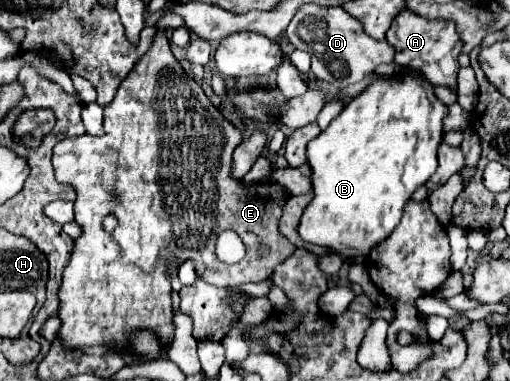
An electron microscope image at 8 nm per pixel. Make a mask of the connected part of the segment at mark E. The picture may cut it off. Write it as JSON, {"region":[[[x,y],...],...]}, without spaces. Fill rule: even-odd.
{"region":[[[157,28],[155,36],[153,36],[153,42],[151,42],[151,48],[135,62],[131,74],[121,82],[119,90],[115,92],[115,98],[105,106],[105,120],[103,120],[103,128],[105,128],[105,134],[95,138],[95,136],[89,136],[89,134],[83,134],[79,138],[67,138],[67,142],[59,142],[53,150],[53,168],[55,168],[55,176],[57,180],[63,184],[63,186],[71,186],[77,194],[77,200],[75,200],[75,222],[81,226],[81,236],[75,240],[75,246],[73,246],[73,252],[71,252],[71,260],[65,268],[65,274],[63,274],[63,282],[59,286],[59,300],[61,300],[61,308],[59,308],[59,318],[63,322],[61,330],[59,330],[59,338],[65,346],[71,346],[71,348],[79,348],[79,346],[97,346],[97,344],[119,344],[123,346],[123,356],[127,360],[127,364],[133,364],[133,362],[139,362],[127,348],[125,348],[125,340],[127,336],[137,330],[137,328],[147,328],[147,330],[153,330],[159,334],[159,338],[163,342],[169,342],[171,334],[173,334],[173,308],[171,308],[171,284],[169,284],[169,278],[167,278],[167,272],[169,272],[169,260],[171,262],[185,262],[185,260],[193,260],[195,262],[195,272],[197,276],[201,276],[205,282],[213,284],[213,286],[239,286],[239,284],[245,284],[245,282],[263,282],[271,276],[273,268],[283,262],[287,256],[291,256],[295,252],[295,246],[291,246],[291,242],[287,242],[287,238],[279,236],[279,214],[281,214],[281,208],[283,208],[283,202],[287,202],[287,192],[281,190],[281,186],[275,186],[271,182],[265,182],[265,184],[251,184],[251,186],[245,186],[241,184],[239,180],[233,180],[231,174],[229,174],[229,168],[231,168],[231,154],[233,150],[241,144],[243,136],[241,136],[241,130],[237,130],[215,106],[213,102],[205,96],[203,88],[191,78],[185,74],[185,70],[181,68],[181,64],[175,60],[175,56],[171,54],[171,48],[169,48],[169,40],[167,40],[167,30],[165,28]],[[269,192],[277,192],[277,198],[271,198]],[[107,216],[113,216],[117,220],[117,226],[113,232],[105,232],[103,230],[103,220]],[[223,230],[235,230],[239,234],[239,238],[243,240],[245,248],[247,248],[247,254],[241,262],[237,264],[223,264],[219,262],[219,258],[215,256],[215,240],[217,236],[223,232]],[[259,242],[267,242],[267,246],[271,246],[271,254],[267,258],[259,258],[257,250],[259,250]]]}

